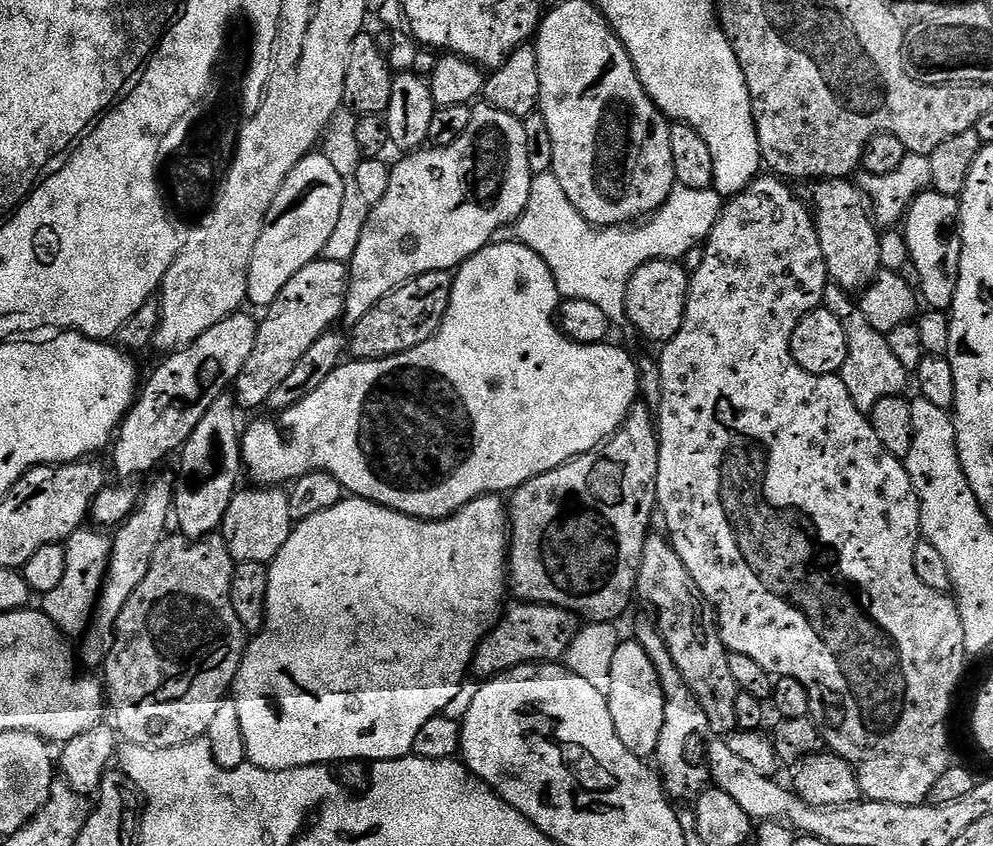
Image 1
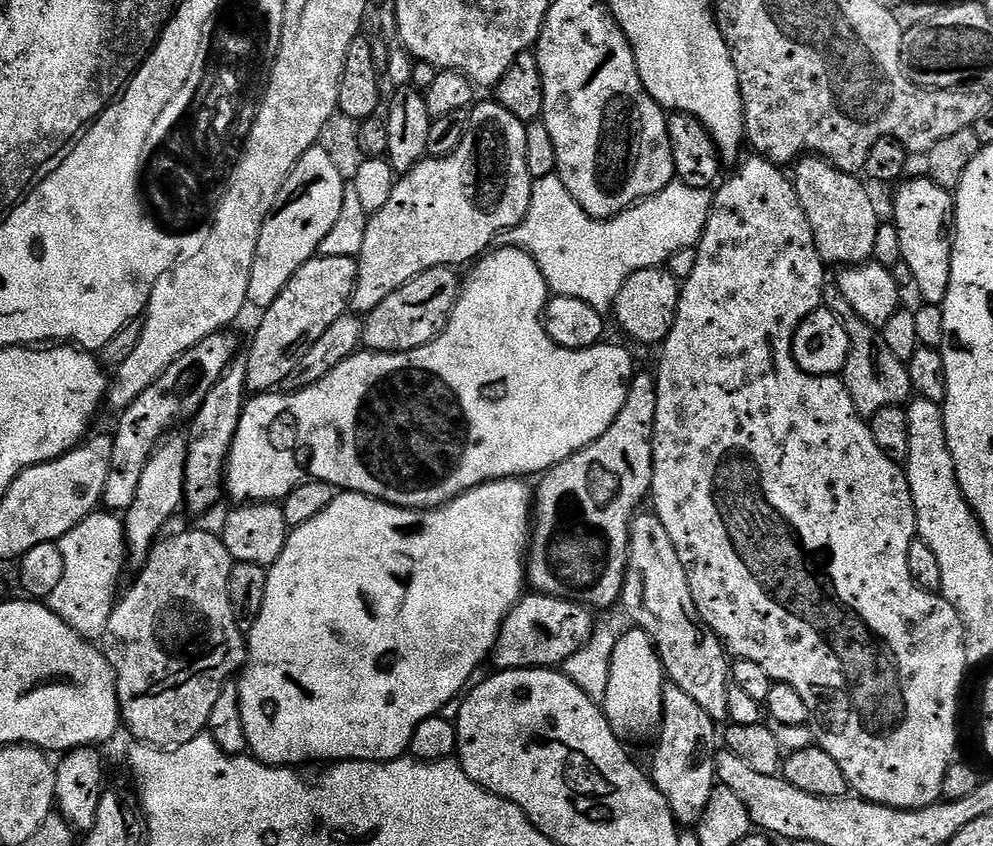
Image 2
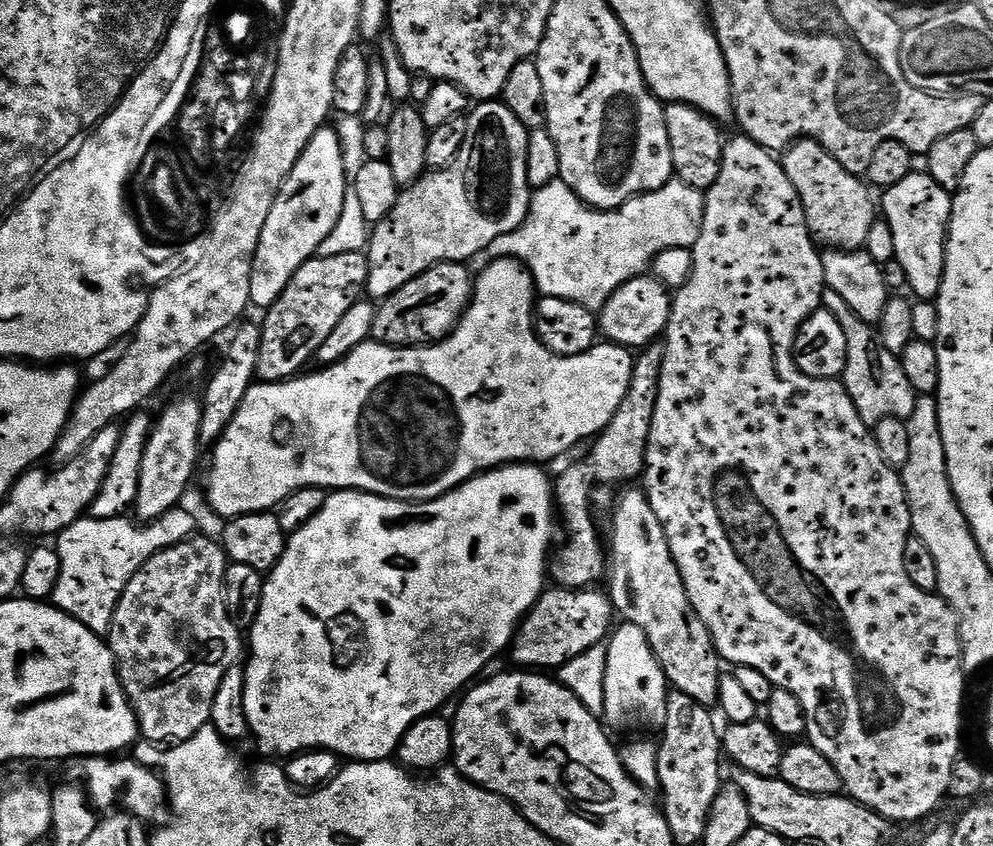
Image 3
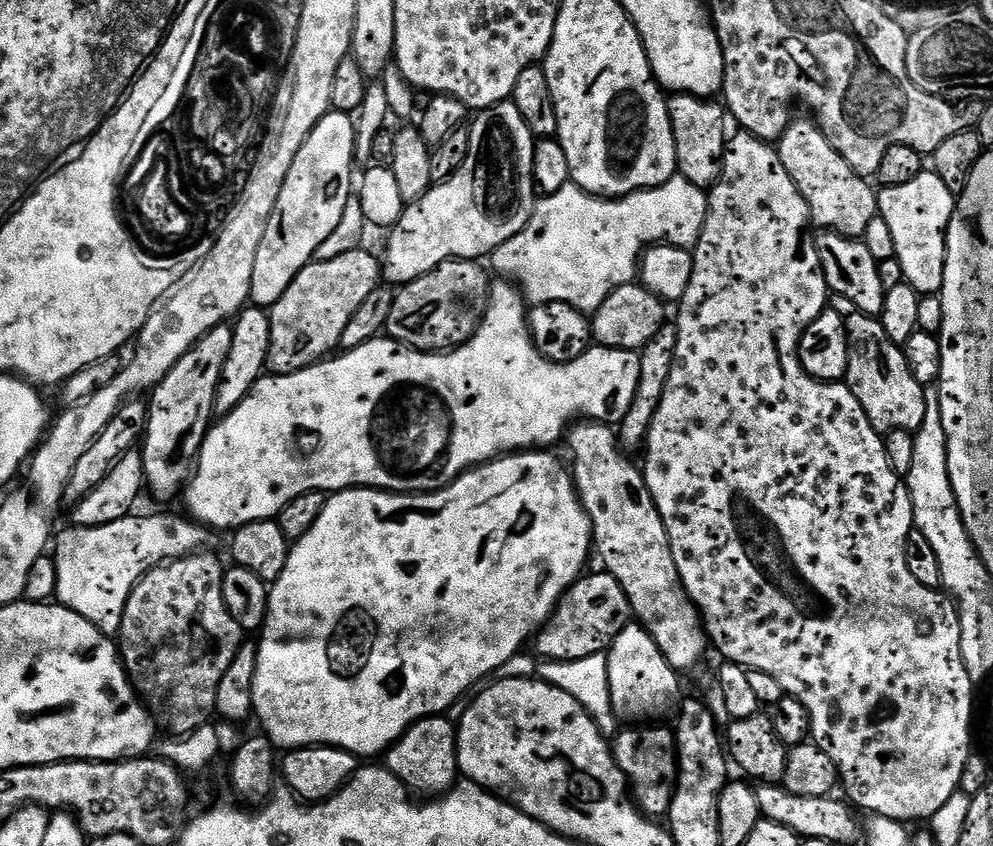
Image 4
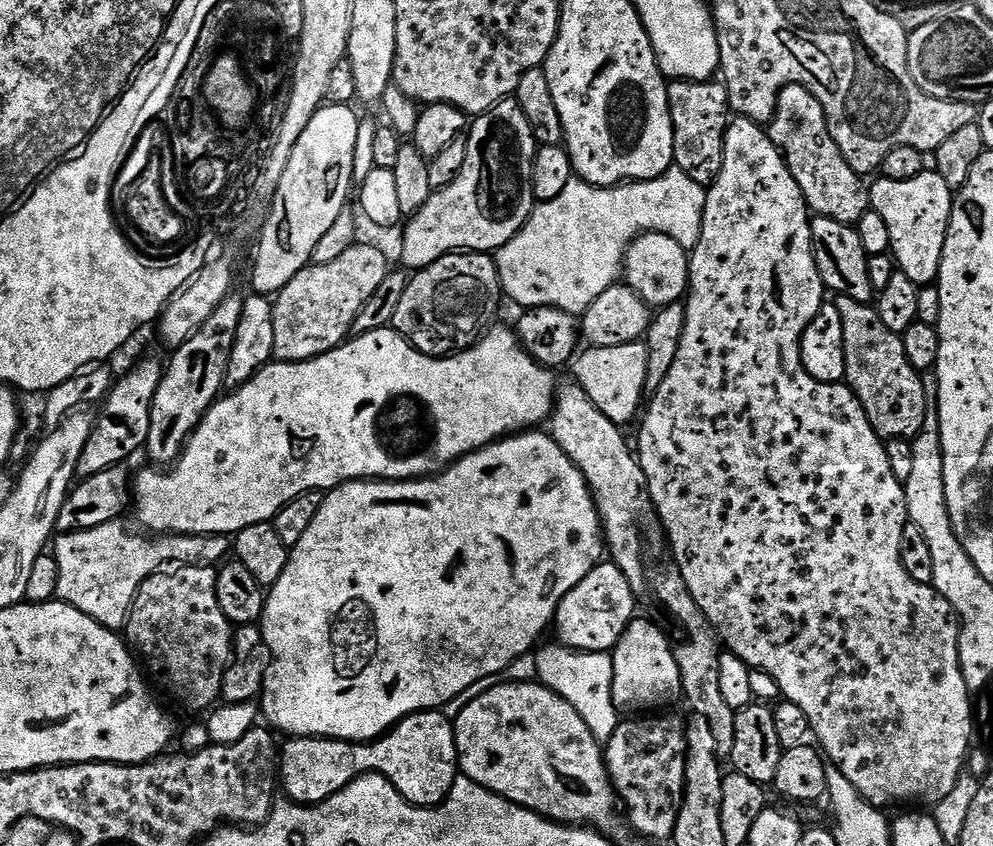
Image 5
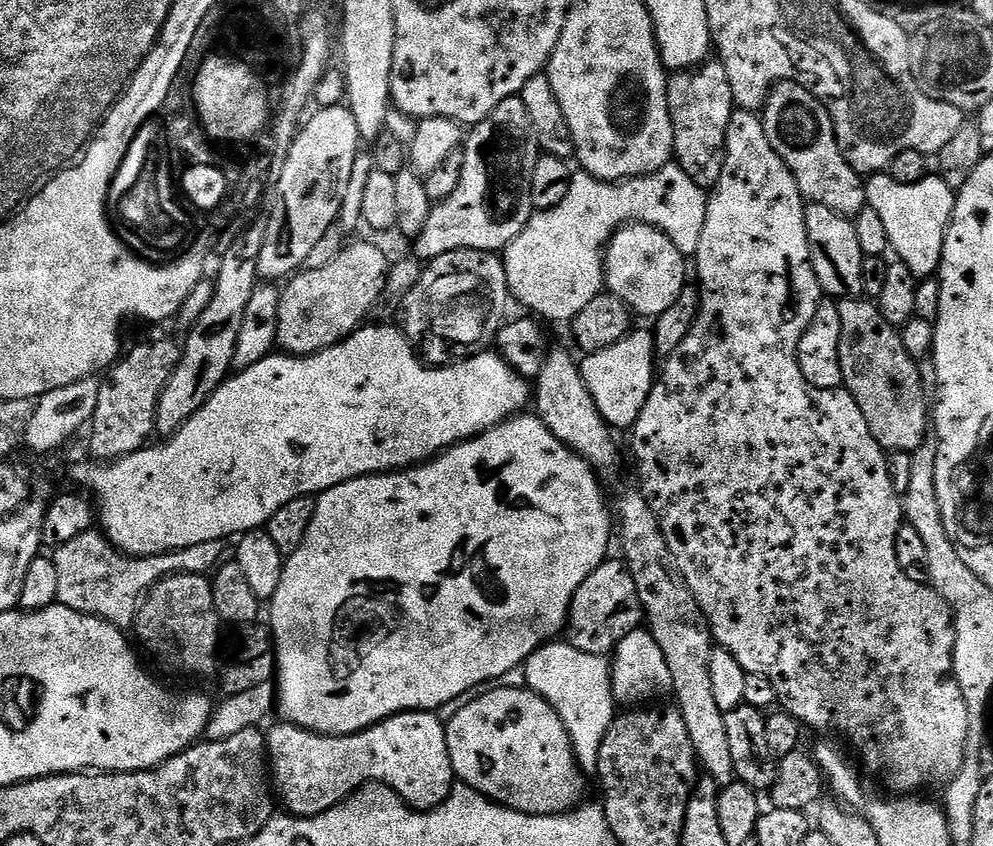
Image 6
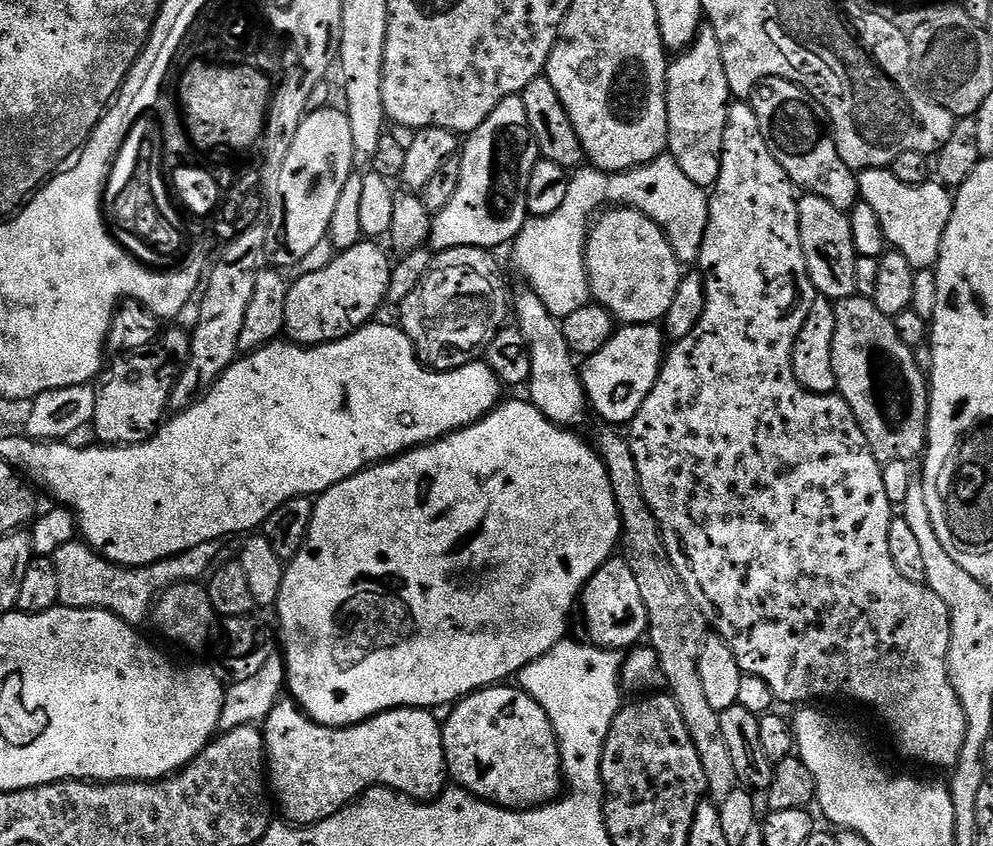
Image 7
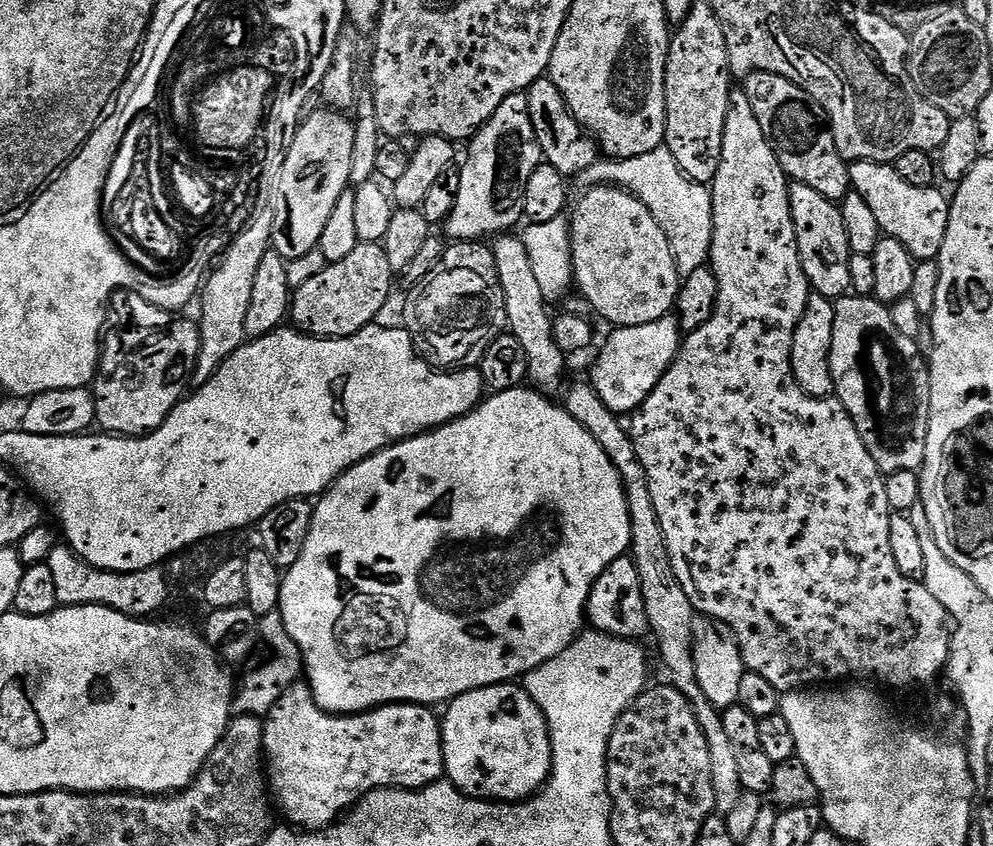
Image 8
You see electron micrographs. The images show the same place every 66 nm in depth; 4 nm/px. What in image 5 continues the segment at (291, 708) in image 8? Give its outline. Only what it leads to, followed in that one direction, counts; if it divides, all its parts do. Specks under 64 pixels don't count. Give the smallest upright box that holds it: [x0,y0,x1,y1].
[278,710,458,808]

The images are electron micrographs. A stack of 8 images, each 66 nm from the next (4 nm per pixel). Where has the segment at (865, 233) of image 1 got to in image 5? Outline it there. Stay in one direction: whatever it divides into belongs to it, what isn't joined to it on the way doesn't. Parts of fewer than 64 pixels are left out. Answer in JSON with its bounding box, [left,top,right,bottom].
[767,84,870,226]

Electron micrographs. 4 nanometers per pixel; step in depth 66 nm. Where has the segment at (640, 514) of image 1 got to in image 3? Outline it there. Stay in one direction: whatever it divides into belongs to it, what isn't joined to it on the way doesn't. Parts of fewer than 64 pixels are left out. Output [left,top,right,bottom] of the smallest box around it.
[550,342,664,588]

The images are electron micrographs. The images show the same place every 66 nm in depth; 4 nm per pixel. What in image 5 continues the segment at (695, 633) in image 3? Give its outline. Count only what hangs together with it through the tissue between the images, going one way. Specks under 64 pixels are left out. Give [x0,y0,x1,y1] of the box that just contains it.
[550,382,654,590]

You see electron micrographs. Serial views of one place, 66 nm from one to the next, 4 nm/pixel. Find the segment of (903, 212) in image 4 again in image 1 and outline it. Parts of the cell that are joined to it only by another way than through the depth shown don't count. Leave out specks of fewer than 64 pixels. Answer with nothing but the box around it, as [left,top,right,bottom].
[902,190,960,310]

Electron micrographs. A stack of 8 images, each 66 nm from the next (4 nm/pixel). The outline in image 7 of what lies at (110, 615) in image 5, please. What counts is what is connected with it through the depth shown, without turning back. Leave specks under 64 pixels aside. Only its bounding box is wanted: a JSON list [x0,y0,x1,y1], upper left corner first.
[54,539,221,626]

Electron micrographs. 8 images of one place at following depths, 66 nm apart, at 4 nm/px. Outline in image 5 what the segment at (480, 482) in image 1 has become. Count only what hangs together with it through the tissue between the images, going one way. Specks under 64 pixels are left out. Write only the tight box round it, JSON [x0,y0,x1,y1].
[134,326,648,537]

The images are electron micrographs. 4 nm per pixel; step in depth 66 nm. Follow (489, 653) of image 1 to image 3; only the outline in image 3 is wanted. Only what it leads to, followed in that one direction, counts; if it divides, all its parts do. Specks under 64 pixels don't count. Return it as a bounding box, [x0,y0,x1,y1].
[510,587,613,670]

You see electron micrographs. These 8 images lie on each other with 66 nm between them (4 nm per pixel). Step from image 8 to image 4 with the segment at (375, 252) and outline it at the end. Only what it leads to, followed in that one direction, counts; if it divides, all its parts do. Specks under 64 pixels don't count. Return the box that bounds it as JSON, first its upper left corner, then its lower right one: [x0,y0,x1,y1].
[267,247,381,376]

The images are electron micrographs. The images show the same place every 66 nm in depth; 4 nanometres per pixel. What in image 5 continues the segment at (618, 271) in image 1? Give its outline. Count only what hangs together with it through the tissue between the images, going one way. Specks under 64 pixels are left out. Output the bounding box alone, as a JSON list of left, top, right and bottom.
[494,166,707,317]

